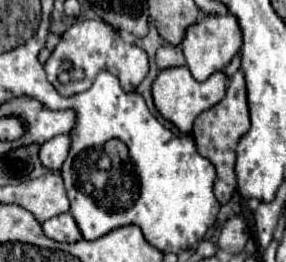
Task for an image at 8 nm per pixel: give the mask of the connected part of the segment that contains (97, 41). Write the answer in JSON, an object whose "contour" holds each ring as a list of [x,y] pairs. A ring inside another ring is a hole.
{"contour":[[[77,19],[73,25],[69,25],[45,63],[47,79],[51,81],[51,85],[55,85],[57,93],[63,97],[69,97],[69,95],[89,89],[99,71],[113,73],[115,77],[119,77],[123,91],[133,93],[137,89],[137,85],[145,79],[147,69],[149,69],[147,53],[143,53],[141,47],[123,41],[113,25],[107,25],[105,21],[97,21],[97,19],[81,19],[81,21]],[[63,59],[73,61],[75,71],[83,71],[83,73],[79,73],[81,75],[79,79],[75,79],[67,71],[63,71],[63,67],[61,67]]]}

